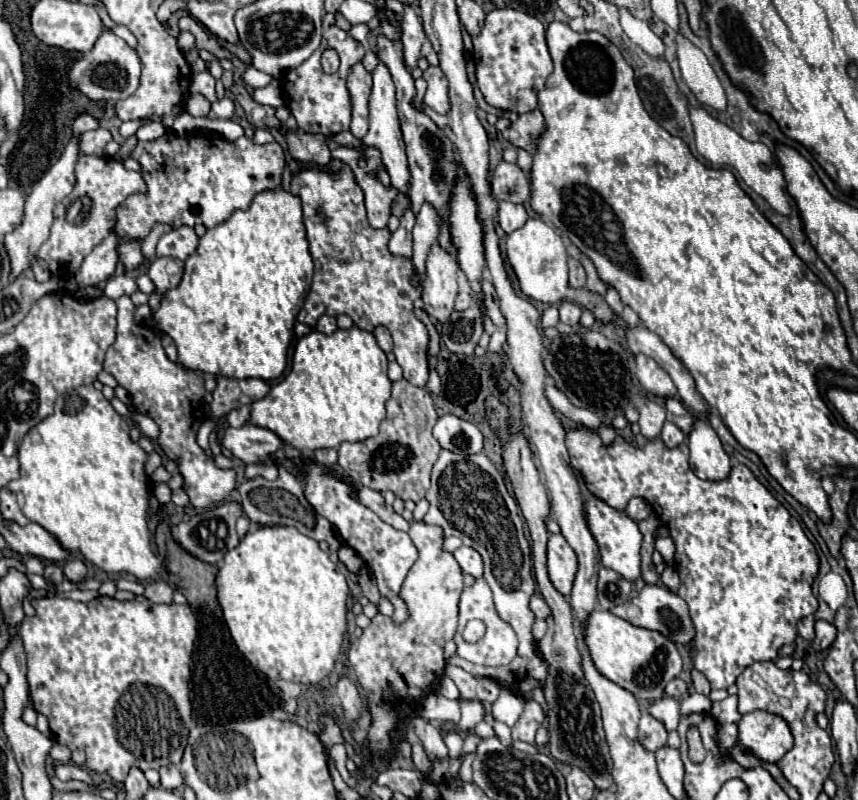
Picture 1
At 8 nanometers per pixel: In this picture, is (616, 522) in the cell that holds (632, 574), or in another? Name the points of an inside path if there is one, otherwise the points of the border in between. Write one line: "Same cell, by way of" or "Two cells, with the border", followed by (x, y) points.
Same cell, by way of (628, 540)

